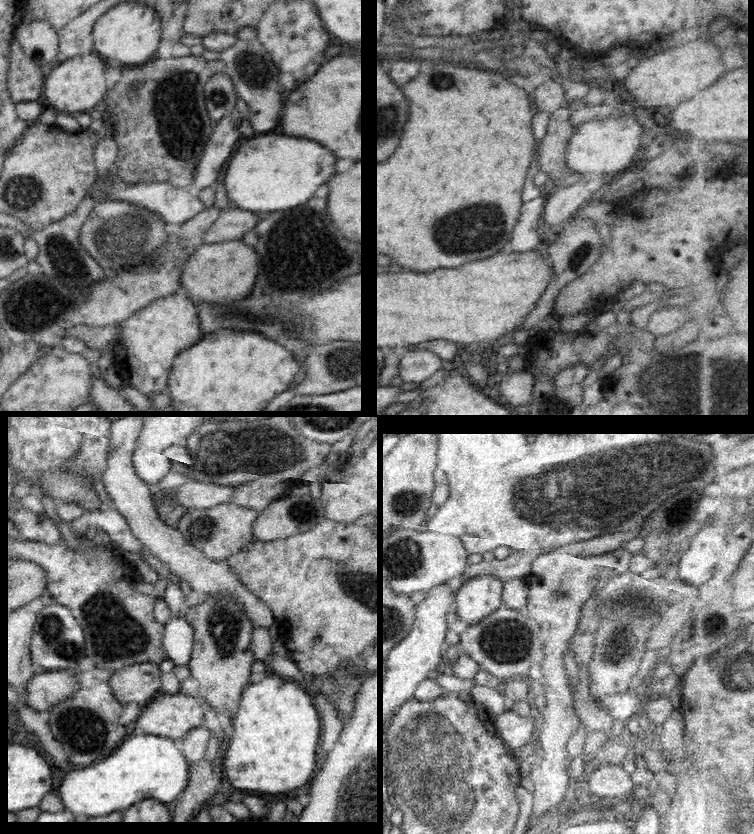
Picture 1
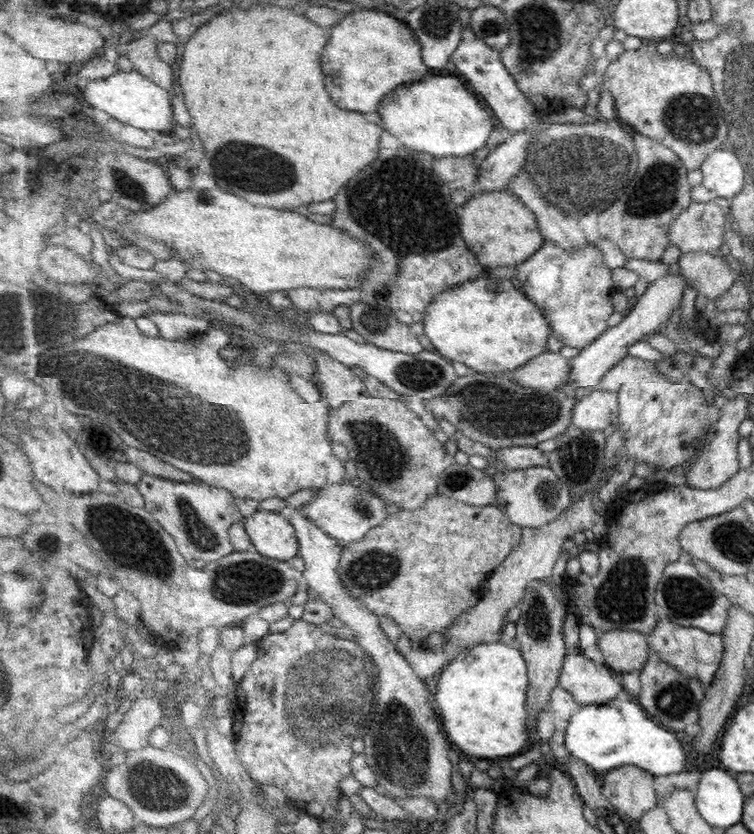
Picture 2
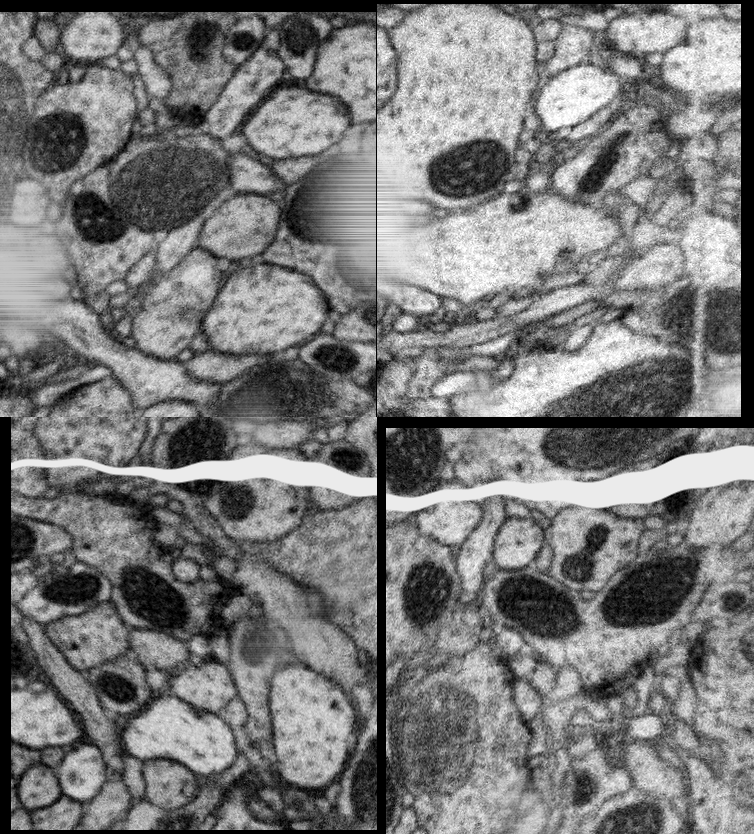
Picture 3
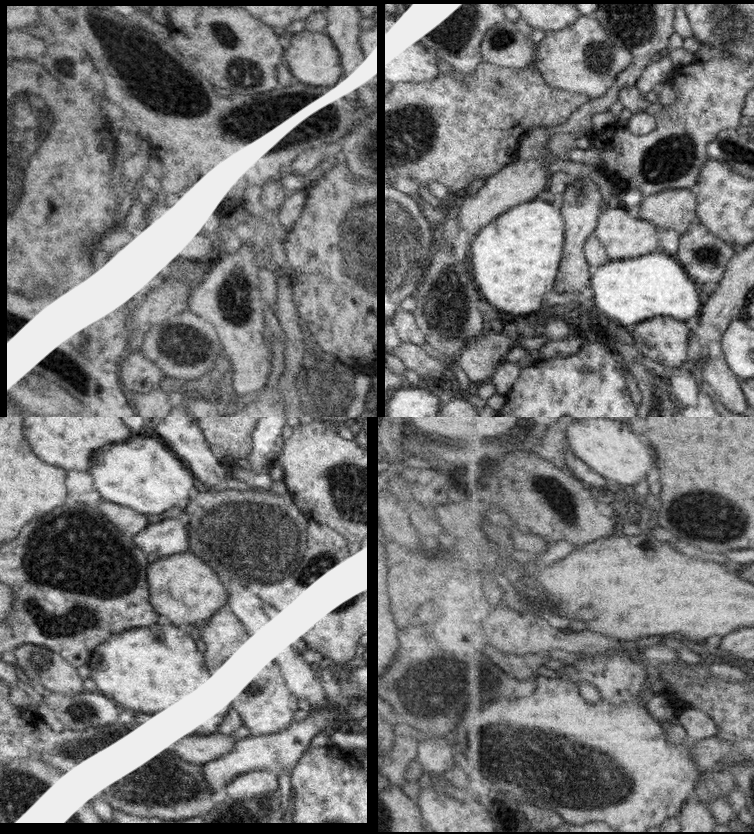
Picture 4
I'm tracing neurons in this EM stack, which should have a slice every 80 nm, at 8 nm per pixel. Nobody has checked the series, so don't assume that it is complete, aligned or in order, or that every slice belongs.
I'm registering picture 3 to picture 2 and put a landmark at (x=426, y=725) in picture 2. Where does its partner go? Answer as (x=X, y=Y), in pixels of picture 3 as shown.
(x=354, y=762)

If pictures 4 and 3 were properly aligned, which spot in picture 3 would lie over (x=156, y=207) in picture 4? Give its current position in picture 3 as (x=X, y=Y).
(x=647, y=717)

